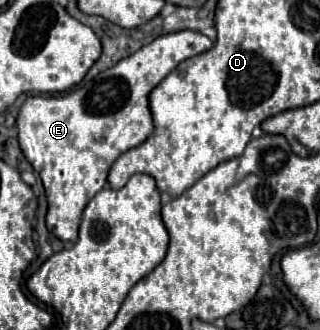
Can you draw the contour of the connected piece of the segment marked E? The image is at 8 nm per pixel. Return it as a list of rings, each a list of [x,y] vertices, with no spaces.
[[[179,30],[171,34],[163,34],[155,38],[151,44],[143,46],[135,54],[119,60],[115,66],[97,74],[89,84],[77,88],[63,96],[29,96],[19,110],[17,130],[19,130],[19,146],[25,158],[31,162],[33,170],[41,176],[49,210],[47,210],[47,228],[63,242],[75,242],[77,230],[81,222],[81,214],[85,204],[105,186],[107,172],[111,164],[129,148],[139,146],[153,132],[153,120],[149,110],[149,92],[183,60],[201,54],[213,46],[201,32]]]

